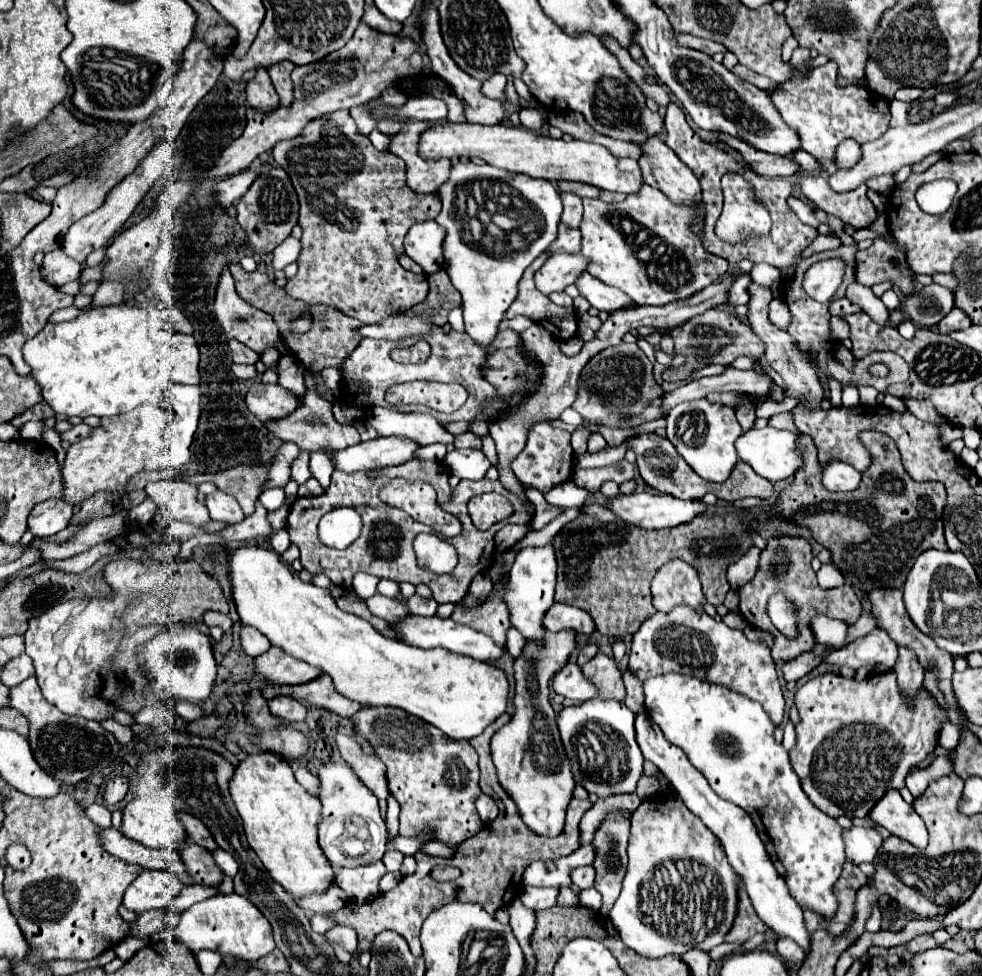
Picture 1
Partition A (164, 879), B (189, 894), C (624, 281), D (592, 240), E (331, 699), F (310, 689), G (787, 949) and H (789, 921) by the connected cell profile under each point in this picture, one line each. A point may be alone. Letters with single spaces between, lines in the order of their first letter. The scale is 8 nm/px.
A
B
C D
E F
G
H

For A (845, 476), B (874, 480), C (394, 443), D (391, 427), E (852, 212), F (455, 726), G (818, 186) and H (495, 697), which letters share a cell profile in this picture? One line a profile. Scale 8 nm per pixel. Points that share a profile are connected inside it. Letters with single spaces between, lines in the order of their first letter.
A
B
C
D
E G
F H

